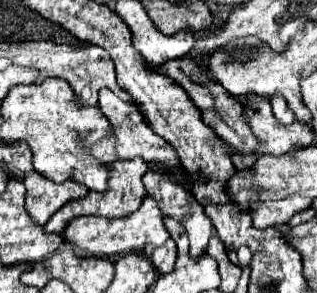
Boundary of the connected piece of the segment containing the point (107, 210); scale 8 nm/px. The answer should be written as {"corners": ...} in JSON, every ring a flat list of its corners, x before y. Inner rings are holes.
{"corners":[[140,158,133,160,115,161,110,169,110,177,108,177,108,187,104,193,98,191,88,191,86,197,76,199,66,203,62,209,58,209,58,213,54,213,54,217,44,225,44,229,48,233,62,233,62,229,66,227,66,221,80,217,80,215,100,215,100,217,126,217,130,213,134,213,142,201,146,199,146,189,142,185,142,177,147,172,148,165],[132,171,134,171,134,179,132,179]]}

